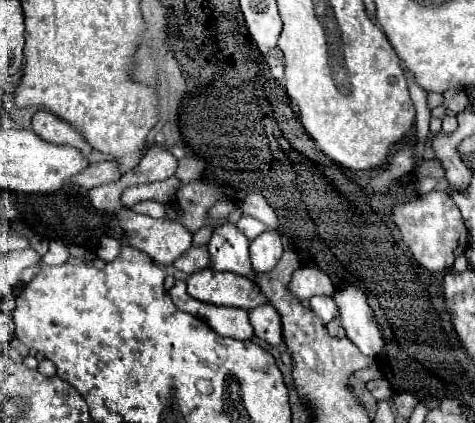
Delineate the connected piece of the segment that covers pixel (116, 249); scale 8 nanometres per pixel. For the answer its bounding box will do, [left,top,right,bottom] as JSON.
[96,236,120,262]

